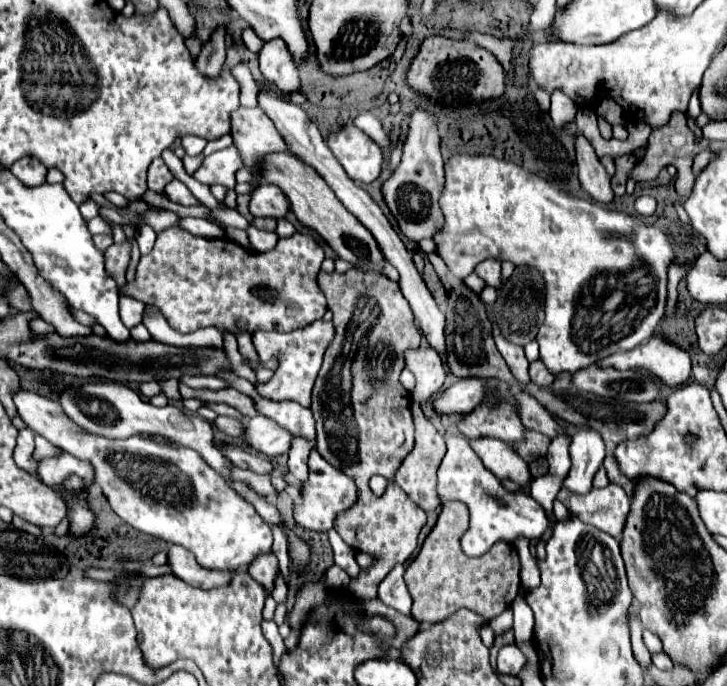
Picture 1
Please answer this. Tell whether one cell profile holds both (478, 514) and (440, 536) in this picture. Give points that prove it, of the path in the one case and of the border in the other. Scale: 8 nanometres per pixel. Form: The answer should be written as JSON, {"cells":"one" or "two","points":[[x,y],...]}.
{"cells":"two","points":[[441,505],[451,501],[460,501],[469,510],[469,528],[460,540],[461,549],[465,554]]}

